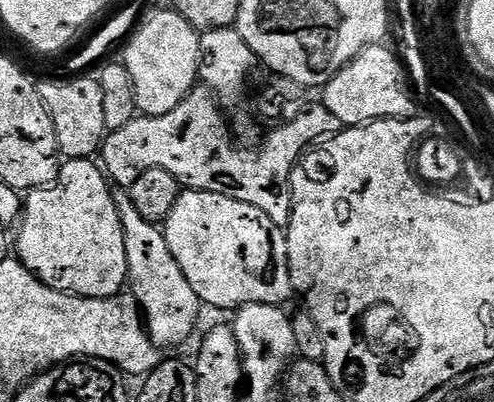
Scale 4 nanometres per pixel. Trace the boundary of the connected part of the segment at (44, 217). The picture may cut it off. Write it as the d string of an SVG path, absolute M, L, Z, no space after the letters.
M67 159L62 162L59 170L59 178L52 185L46 185L43 189L33 189L26 194L25 204L22 206L21 220L18 222L19 241L17 237L17 257L22 261L24 267L41 283L53 287L62 293L71 293L74 297L88 297L89 299L105 299L106 297L117 297L124 292L128 284L127 276L127 256L125 255L125 231L121 223L121 215L117 211L117 203L109 178L102 168L91 159Z

